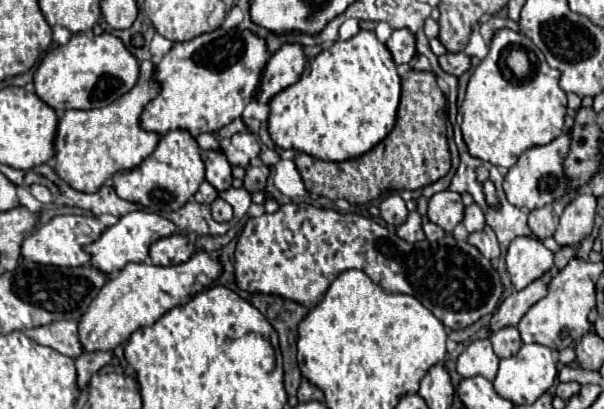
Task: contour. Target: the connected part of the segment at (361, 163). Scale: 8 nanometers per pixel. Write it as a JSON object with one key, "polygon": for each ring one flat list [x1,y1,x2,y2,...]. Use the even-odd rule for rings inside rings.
{"polygon":[[409,69,401,77,397,123,393,131,365,155,341,163,331,163,299,153,295,157,295,165,309,193,329,199,347,199,349,203,367,203,389,191,413,191,435,183,451,167,445,135,445,95,437,87,435,75,429,71]]}

